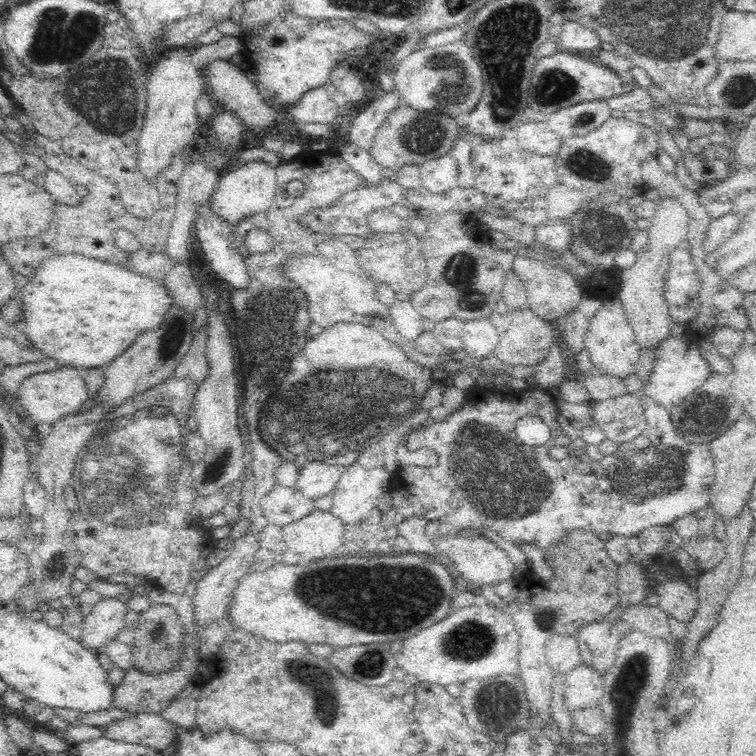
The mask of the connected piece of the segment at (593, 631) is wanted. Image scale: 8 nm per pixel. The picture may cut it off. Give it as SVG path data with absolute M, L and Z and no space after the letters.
M607 617L596 619L582 626L574 636L579 645L584 664L594 667L602 675L614 664L617 646L622 638Z

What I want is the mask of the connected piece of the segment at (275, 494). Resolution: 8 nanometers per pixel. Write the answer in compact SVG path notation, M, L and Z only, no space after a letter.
M275 485L261 501L261 509L264 517L268 518L268 523L286 526L308 516L310 512L315 512L314 503L296 488Z

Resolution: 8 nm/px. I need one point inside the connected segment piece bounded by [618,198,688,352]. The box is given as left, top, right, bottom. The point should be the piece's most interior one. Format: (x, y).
(641, 291)

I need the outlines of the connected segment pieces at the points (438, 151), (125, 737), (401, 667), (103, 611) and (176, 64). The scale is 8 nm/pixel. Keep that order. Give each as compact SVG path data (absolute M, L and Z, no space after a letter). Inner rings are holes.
M409 106L395 108L387 113L385 121L377 128L369 154L380 167L388 169L391 174L401 170L406 164L428 163L428 160L448 154L457 138L472 144L473 139L469 134L462 132L462 121L463 119L442 114L438 110L420 111Z
M136 713L135 716L109 722L103 727L103 736L112 740L143 744L160 751L178 738L179 730L160 713Z
M484 603L462 607L421 631L410 636L395 654L398 672L413 674L421 681L442 686L462 684L467 680L491 679L502 674L519 675L518 656L520 636L507 611Z
M119 596L102 598L89 615L84 617L82 634L78 640L83 648L95 653L127 629L127 606Z
M198 45L190 47L174 47L163 53L148 70L147 110L144 124L138 138L138 171L148 179L155 181L156 174L168 170L172 158L188 150L198 135L198 119L196 102L204 90L206 82L203 73L192 64L192 54Z

